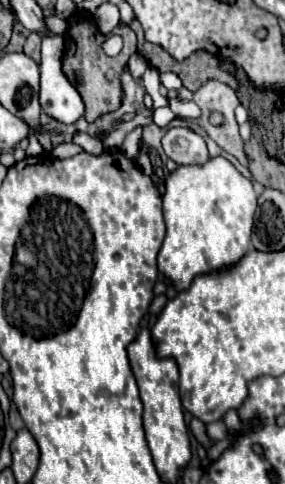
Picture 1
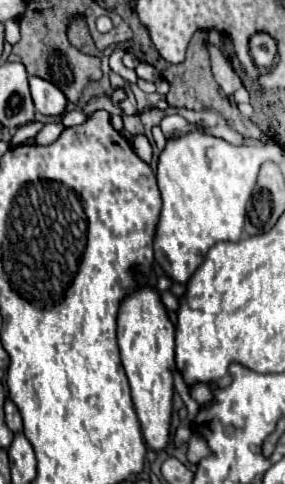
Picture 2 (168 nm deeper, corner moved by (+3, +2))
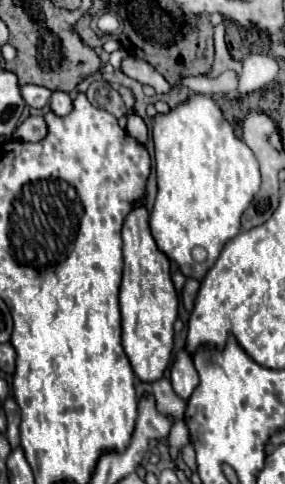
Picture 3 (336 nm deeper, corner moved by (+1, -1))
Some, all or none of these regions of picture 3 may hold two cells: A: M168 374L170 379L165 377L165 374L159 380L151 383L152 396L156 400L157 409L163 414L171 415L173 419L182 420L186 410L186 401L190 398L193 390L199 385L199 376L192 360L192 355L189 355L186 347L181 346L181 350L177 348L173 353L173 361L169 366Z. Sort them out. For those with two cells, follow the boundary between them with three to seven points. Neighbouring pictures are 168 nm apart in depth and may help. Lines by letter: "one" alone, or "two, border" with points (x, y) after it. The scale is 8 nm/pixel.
A: two, border (170, 379), (172, 389), (185, 401)

